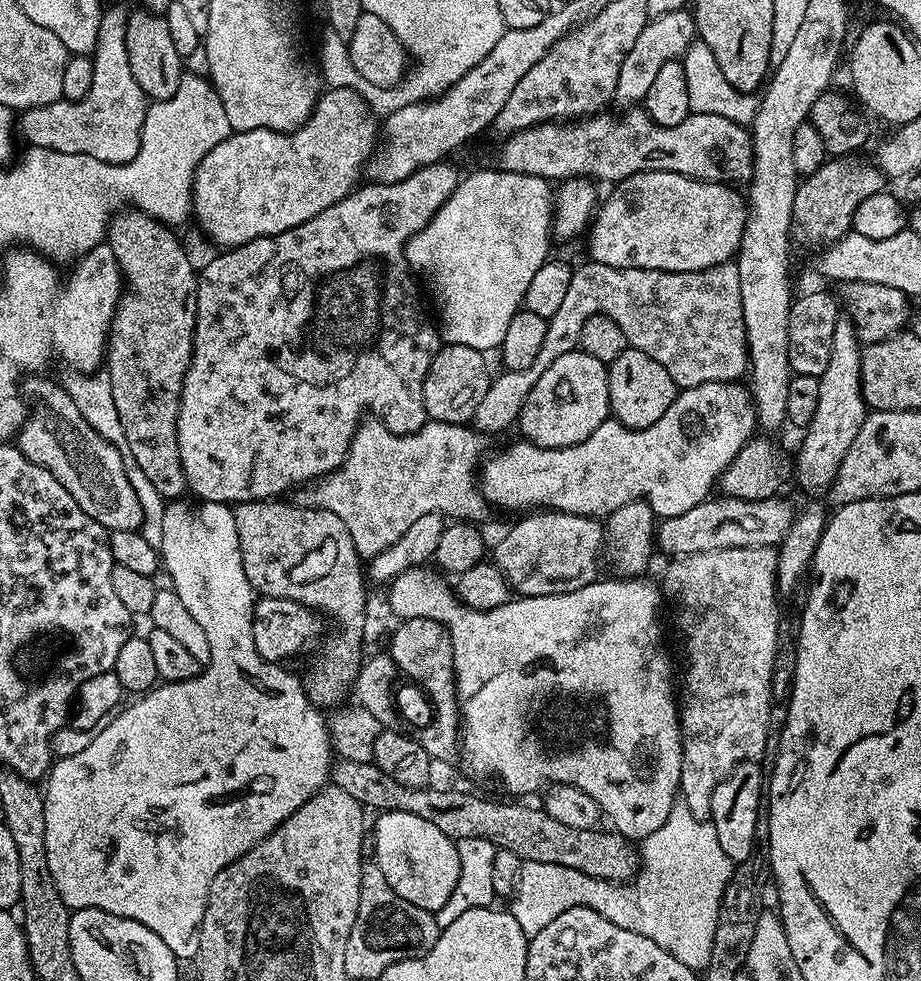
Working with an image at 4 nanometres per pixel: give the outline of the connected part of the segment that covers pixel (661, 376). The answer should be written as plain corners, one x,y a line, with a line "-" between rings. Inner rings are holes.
630,346
608,365
608,407
618,423
628,428
654,426
654,422
670,410
670,402
674,402
677,391
674,378
666,374
666,366
654,362
650,354
642,354
637,348

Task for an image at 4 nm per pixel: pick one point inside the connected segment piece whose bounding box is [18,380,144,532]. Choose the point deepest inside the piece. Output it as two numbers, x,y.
55,435

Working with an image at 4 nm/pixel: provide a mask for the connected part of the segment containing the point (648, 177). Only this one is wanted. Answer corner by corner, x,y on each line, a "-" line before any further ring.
643,172
613,188
608,201
599,205
587,233
589,257
595,263
663,272
704,272
716,264
729,263
741,250
749,209
745,197
727,183
695,180
673,172

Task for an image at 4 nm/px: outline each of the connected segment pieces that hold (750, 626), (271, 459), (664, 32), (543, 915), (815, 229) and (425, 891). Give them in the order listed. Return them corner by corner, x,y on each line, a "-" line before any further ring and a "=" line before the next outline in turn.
723,548
722,550
714,550
713,552
695,552
689,556
678,556
671,561
672,564
664,572
664,584
662,588
665,593
668,592
672,595
672,600
681,608
684,613
677,618
676,624
680,627
680,632
684,635
684,656
688,661
684,664
684,689
681,690
680,696
678,692
678,719
680,721
680,744
684,747
684,753
682,754
682,774
680,775
680,790
679,795
682,797
682,802
687,805
690,810
690,814
694,814
699,820
708,820
712,814
712,795
714,790
720,783
733,772
733,770
740,764
747,764
749,762
759,761
760,755
768,748
768,727
772,724
772,671
776,668
776,643
780,640
780,600
778,595
778,589
776,587
776,571
778,570
778,558
776,557
777,549
771,548
=
439,162
437,164
427,165
425,168
419,169
416,173
410,174
404,181
394,182
393,184
365,183
363,186
357,187
346,198
342,198
334,206
330,206
326,210
322,210
322,214
318,214
314,218
310,218
306,222
302,222
302,226
294,226
290,230
286,230
282,234
274,234
273,236
263,236
262,238
254,238
245,244
239,244
236,248
230,248
221,251
221,256
216,256
203,269
198,272
196,282
196,329
194,330
194,342
192,343
192,361
184,375
184,385
180,394
180,409
176,418
176,442
178,444
178,454
184,477
188,483
187,491
193,492
193,497
199,498
201,501
209,500
210,502
218,502
219,504
227,504
235,506
246,500
271,500
273,498
283,497
283,492
287,488
295,489
297,486
303,486
311,481
319,480
321,476
326,476
340,467
344,457
348,455
348,447
352,441
352,435
356,433
358,425
361,423
362,415
360,411
364,407
368,407
369,413
375,414
379,419
384,421
384,425
391,432
419,432
420,427
426,422
424,415
424,383
426,382
426,374
430,370
430,362
434,362
436,352
442,346
442,337
438,331
437,325
428,321
428,316
424,313
424,308
420,305
420,288
416,285
417,277
413,275
408,266
408,259
404,253
404,248
408,245
408,239
418,230
422,230
430,222
430,218
434,218
434,214
443,204
450,198
450,194
460,185
462,179
461,173
456,173
456,168
450,162
=
685,10
649,19
642,34
638,34
630,54
626,54
626,62
622,62
622,70
618,70
615,99
628,104
624,106
639,105
646,98
646,90
650,90
650,85
657,77
658,70
662,70
666,62
680,60
695,39
697,39
696,22
691,11
=
525,861
518,874
515,892
512,896
510,911
512,917
527,937
538,934
549,922
572,907
595,908
598,896
598,879
584,875
581,871
554,863
=
839,156
827,159
823,166
819,167
814,174
805,177
796,189
794,218
804,226
805,232
823,243
832,244
839,240
848,231
851,231
854,210
858,208
859,202
885,189
886,177
883,172
875,167
864,167
855,162
852,156
=
417,815
412,820
404,820
400,828
404,828
404,832
424,832
428,844
420,844
420,840
416,840
416,844
396,844
396,856
384,856
384,864
379,869
399,897
435,914
446,904
458,882
460,862
456,842
443,834
438,826

